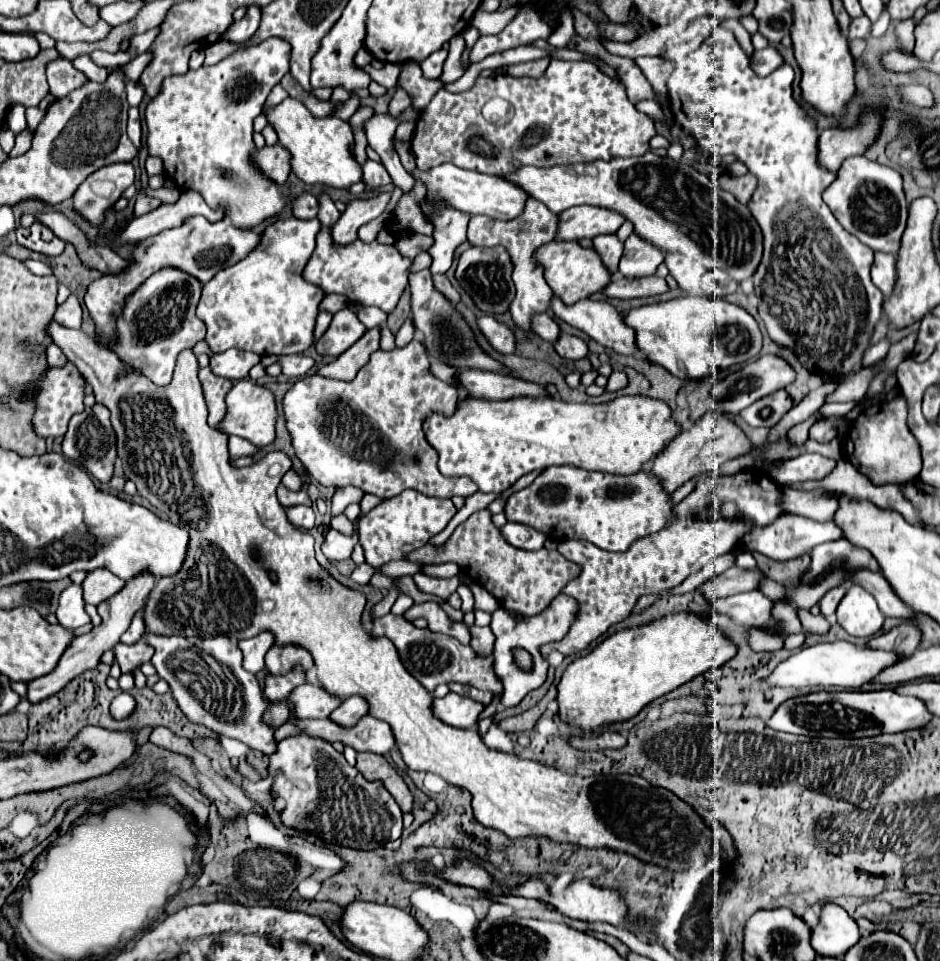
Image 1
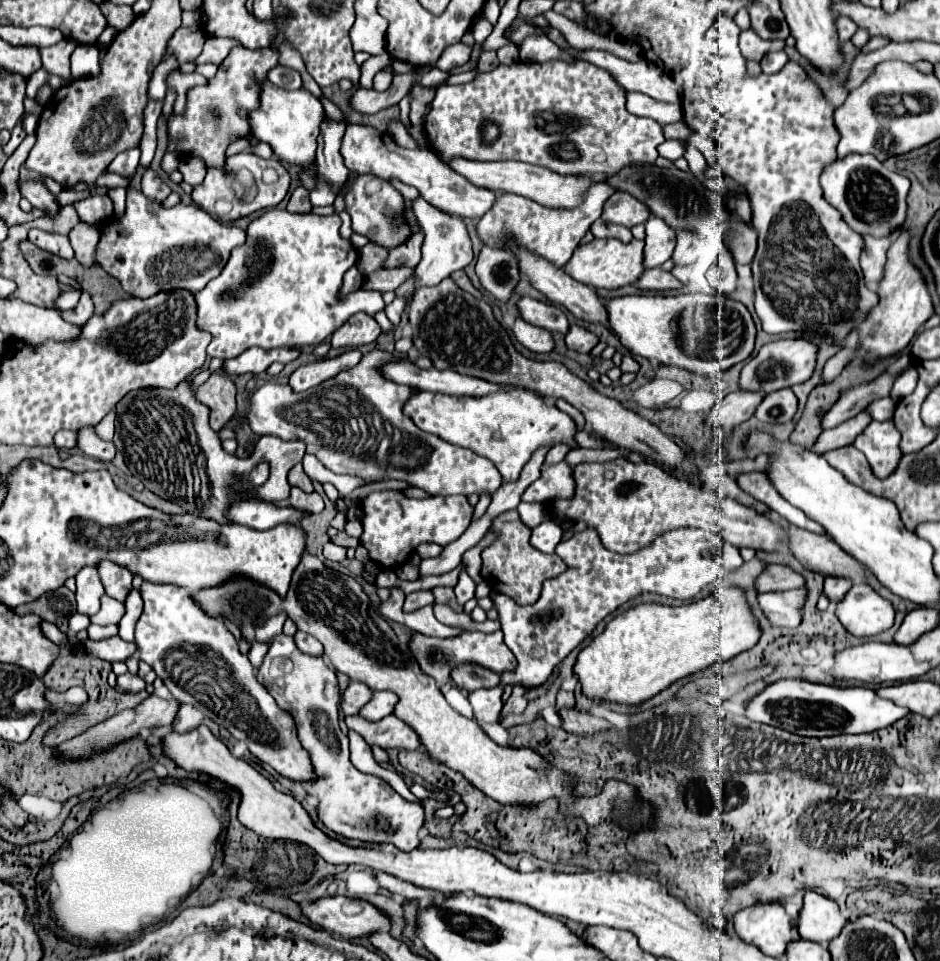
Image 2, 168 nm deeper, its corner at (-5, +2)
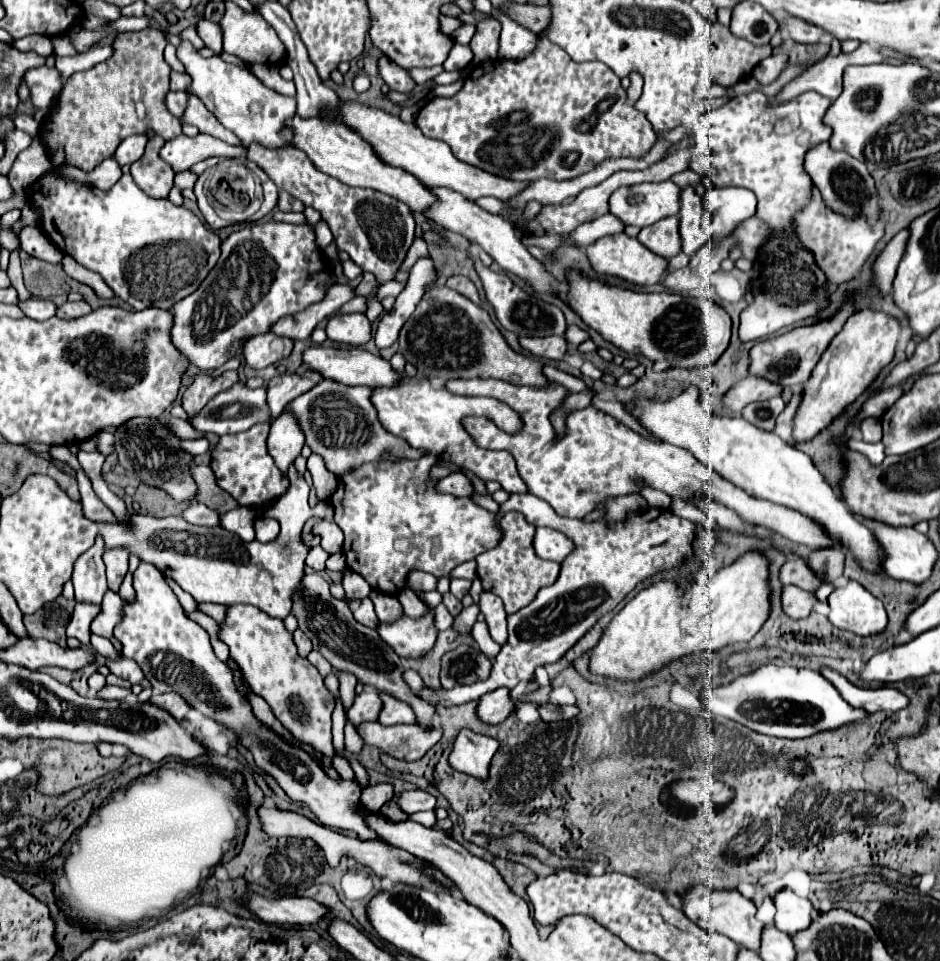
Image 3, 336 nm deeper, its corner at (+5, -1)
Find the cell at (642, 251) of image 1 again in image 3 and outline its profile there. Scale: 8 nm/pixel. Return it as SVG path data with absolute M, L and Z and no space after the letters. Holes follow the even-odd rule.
M664 217L638 233L638 241L652 253L670 259L680 253L678 217Z

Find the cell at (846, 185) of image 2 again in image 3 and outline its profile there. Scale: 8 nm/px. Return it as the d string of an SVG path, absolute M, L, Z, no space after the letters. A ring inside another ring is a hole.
M820 143L806 153L804 167L806 167L808 175L812 177L816 189L822 193L824 203L832 211L836 211L838 215L844 215L846 219L864 217L868 221L868 225L874 225L880 219L880 213L882 213L880 195L876 189L876 181L872 179L872 175L864 167L864 163L860 163L858 159L854 159L852 155L848 155L844 151L832 151L828 143Z

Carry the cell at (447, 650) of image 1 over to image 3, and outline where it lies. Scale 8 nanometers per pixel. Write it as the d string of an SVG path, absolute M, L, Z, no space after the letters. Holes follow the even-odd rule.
M476 621L476 625L472 627L472 639L474 639L476 647L478 647L488 659L494 659L496 653L500 651L500 645L490 637L488 627L486 627L484 621Z

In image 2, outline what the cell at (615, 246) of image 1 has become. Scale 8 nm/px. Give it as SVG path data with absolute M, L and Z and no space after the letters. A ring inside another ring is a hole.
M596 220L590 228L590 232L594 234L594 238L618 238L622 242L630 242L634 236L630 232L630 228L620 226L620 224L606 224L602 220Z

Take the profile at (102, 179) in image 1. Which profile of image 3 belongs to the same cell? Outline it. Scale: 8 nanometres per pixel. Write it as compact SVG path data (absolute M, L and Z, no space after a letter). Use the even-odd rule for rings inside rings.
M132 135L132 137L124 139L114 153L114 159L118 161L118 165L122 167L122 165L130 165L130 163L138 161L144 153L146 141L148 141L146 135Z

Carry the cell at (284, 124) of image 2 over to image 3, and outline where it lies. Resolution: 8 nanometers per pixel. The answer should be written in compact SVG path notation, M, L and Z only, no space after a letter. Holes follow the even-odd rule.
M182 41L178 47L178 59L184 63L186 73L192 77L192 85L188 87L192 93L200 95L208 111L216 115L216 119L230 129L242 143L242 147L250 147L252 143L260 143L268 149L282 149L292 143L292 127L288 127L288 119L296 113L296 99L276 93L266 87L258 77L250 71L240 69L232 63L226 63L222 57L200 57L196 49Z

